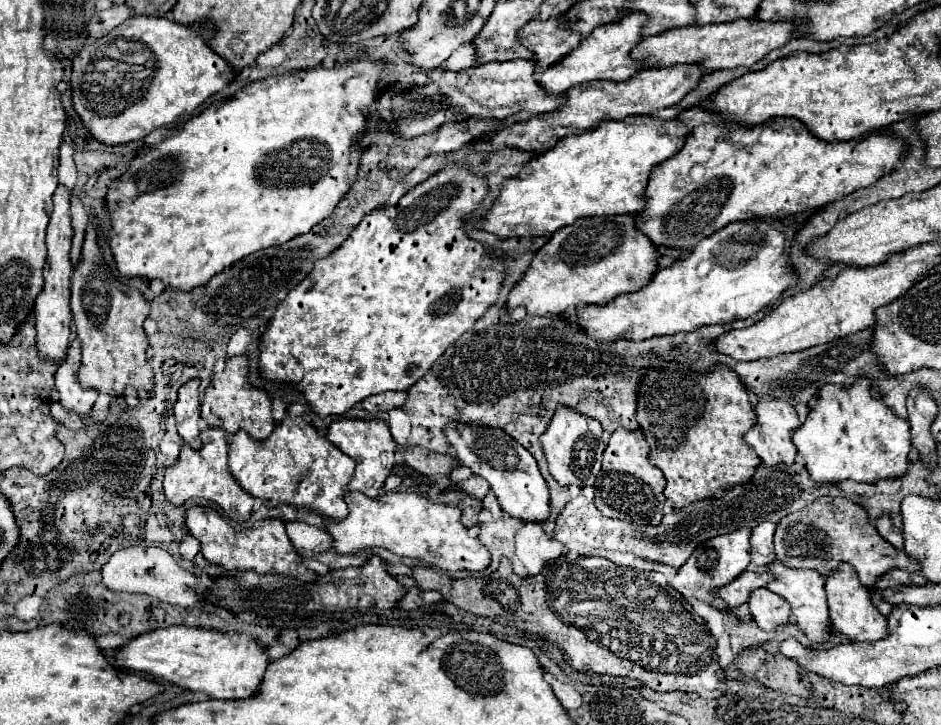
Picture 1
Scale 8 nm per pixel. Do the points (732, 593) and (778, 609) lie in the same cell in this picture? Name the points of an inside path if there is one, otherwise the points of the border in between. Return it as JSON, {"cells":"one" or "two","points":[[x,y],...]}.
{"cells":"two","points":[[748,603],[748,600],[750,599],[750,596],[752,595],[752,592],[754,592],[754,590],[766,587]]}

